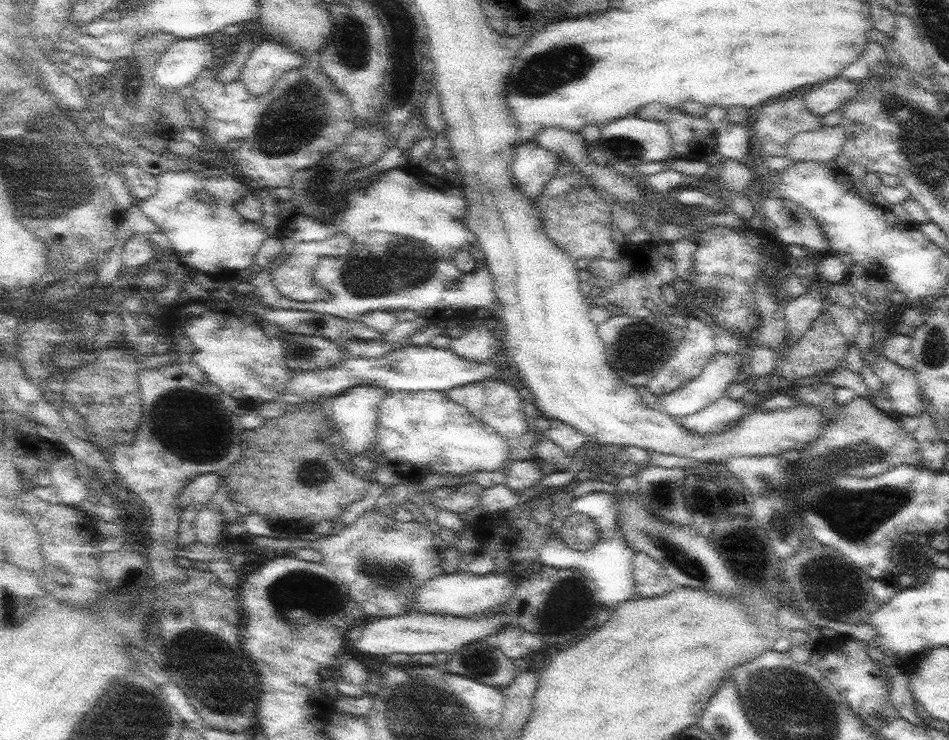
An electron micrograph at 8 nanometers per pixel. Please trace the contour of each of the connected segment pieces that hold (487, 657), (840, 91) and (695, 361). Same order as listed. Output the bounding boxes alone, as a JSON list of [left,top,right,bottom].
[[448,640,516,688],[803,76,860,116],[647,316,717,397]]

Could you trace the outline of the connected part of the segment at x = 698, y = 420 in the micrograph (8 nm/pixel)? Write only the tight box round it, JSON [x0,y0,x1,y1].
[680,395,746,436]

